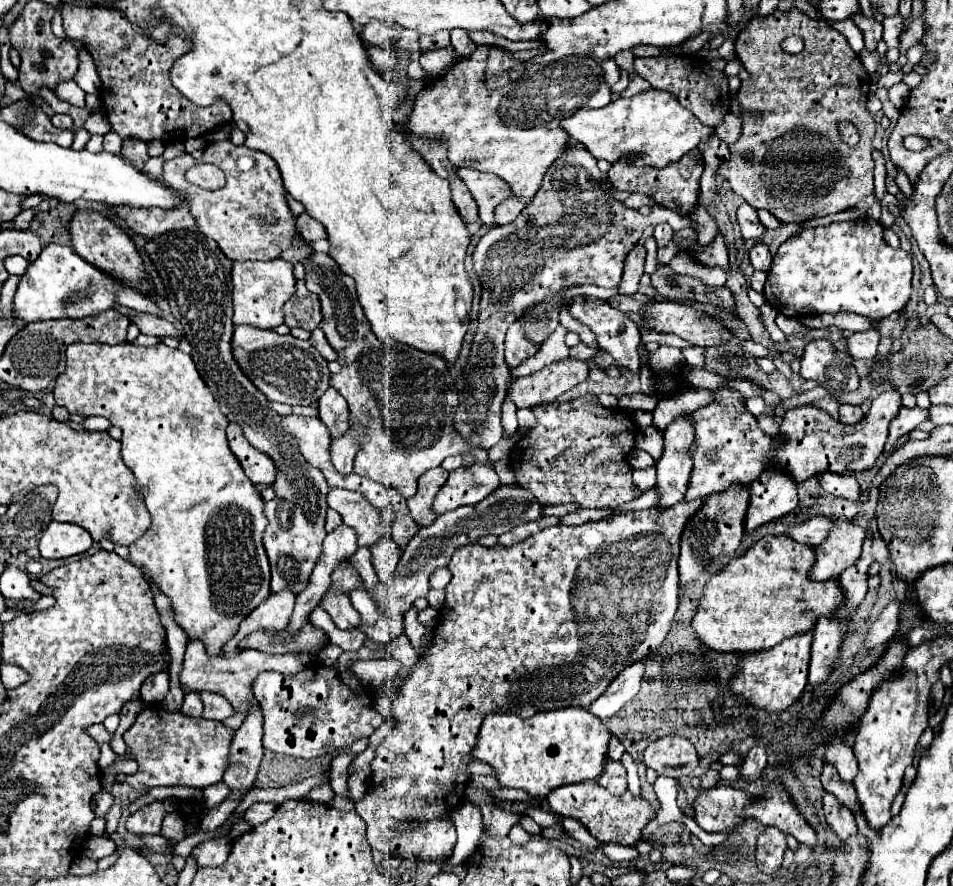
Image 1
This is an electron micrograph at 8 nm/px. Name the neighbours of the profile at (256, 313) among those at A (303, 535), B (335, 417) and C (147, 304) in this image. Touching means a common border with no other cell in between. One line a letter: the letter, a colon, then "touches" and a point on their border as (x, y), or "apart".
A: touches (231, 293)
B: apart
C: apart

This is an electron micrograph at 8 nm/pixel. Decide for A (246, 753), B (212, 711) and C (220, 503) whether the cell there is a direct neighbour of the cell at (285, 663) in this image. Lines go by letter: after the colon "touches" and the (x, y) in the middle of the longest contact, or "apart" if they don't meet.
A: touches (250, 705)
B: touches (219, 694)
C: touches (204, 645)

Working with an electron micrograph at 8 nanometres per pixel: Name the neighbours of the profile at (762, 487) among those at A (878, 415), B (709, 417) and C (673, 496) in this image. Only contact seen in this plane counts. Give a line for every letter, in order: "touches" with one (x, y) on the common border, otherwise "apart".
A: touches (784, 473)
B: touches (757, 475)
C: apart

